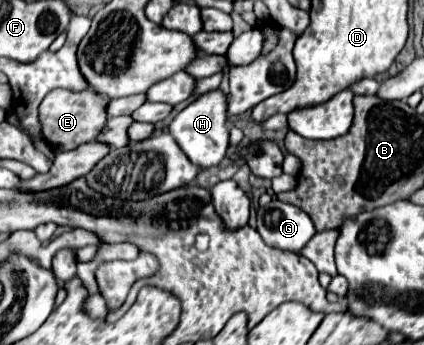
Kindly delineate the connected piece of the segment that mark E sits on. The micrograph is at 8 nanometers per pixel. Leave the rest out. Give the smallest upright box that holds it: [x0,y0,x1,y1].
[39,89,109,151]

